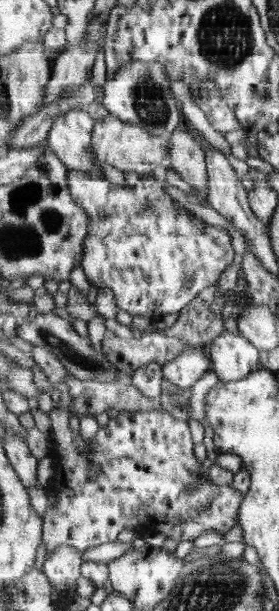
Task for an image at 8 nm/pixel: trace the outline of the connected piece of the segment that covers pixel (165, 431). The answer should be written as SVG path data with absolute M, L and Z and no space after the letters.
M61 405L60 408L51 410L50 413L51 419L55 421L52 433L56 439L56 442L54 442L56 446L52 455L55 472L51 481L50 491L55 495L56 504L48 508L48 512L46 512L46 516L43 518L43 542L46 548L46 559L48 555L61 546L73 546L73 548L80 550L82 553L87 548L99 547L100 544L115 541L122 534L122 530L126 529L138 530L140 528L152 527L166 539L175 540L176 542L194 542L194 540L198 540L208 530L213 530L223 538L224 534L239 525L240 505L243 504L245 494L231 487L231 485L222 486L214 484L208 469L205 469L202 463L198 462L198 458L194 454L195 440L193 438L196 432L190 432L190 426L186 422L176 420L172 414L157 411L155 408L150 411L124 412L123 415L110 419L109 423L98 432L96 438L86 442L82 439L82 436L76 437L72 434L70 424L67 424L67 409L68 406Z

